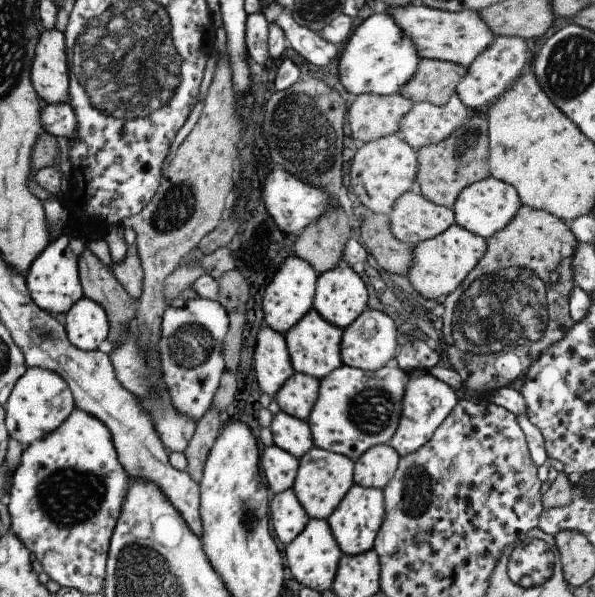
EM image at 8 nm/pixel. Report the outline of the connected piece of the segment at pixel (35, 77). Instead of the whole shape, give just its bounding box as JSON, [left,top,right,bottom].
[29,29,67,104]

